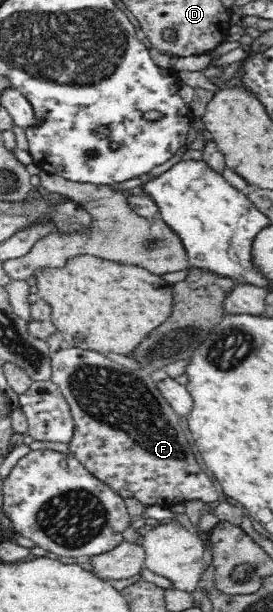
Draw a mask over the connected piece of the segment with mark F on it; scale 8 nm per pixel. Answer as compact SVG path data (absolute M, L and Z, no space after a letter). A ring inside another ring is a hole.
M70 347L51 354L51 380L60 388L74 420L68 453L120 498L134 497L144 506L161 505L164 509L192 499L205 503L220 500L212 479L196 462L180 426L180 416L150 379L150 373L120 365L97 351Z

